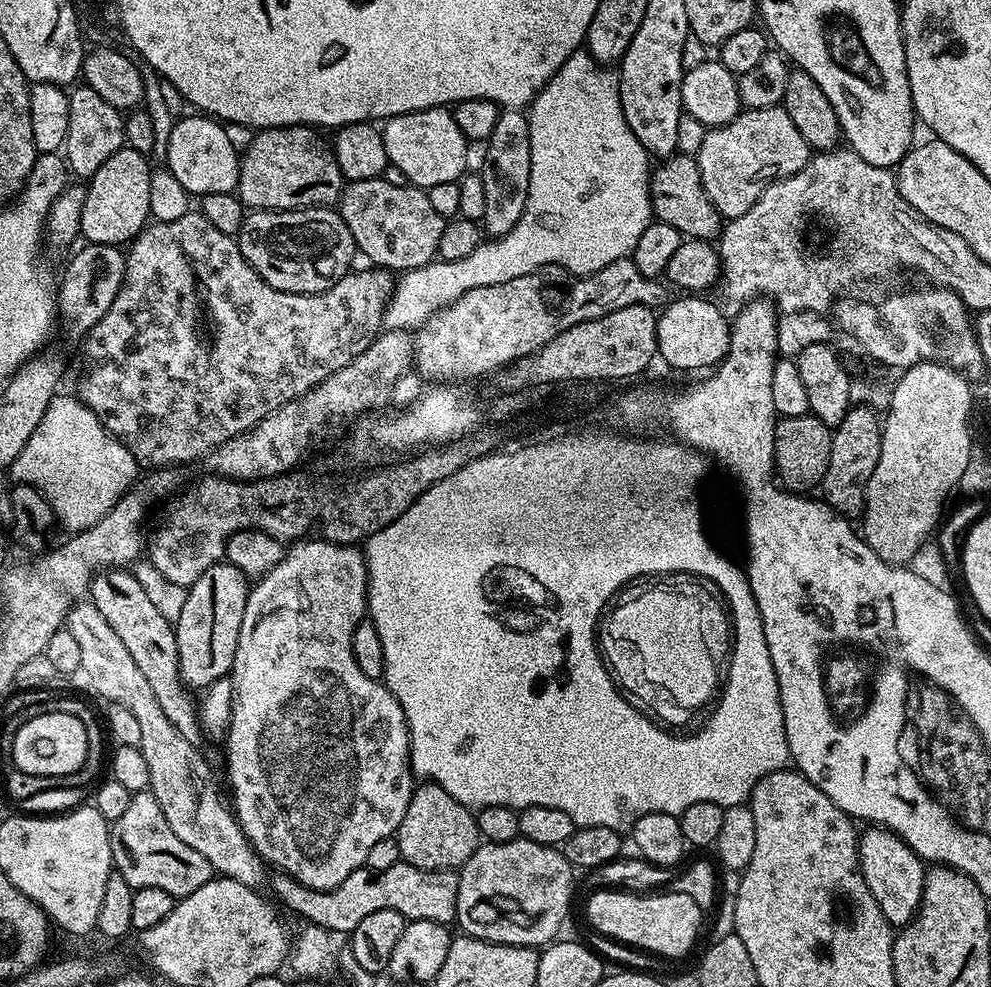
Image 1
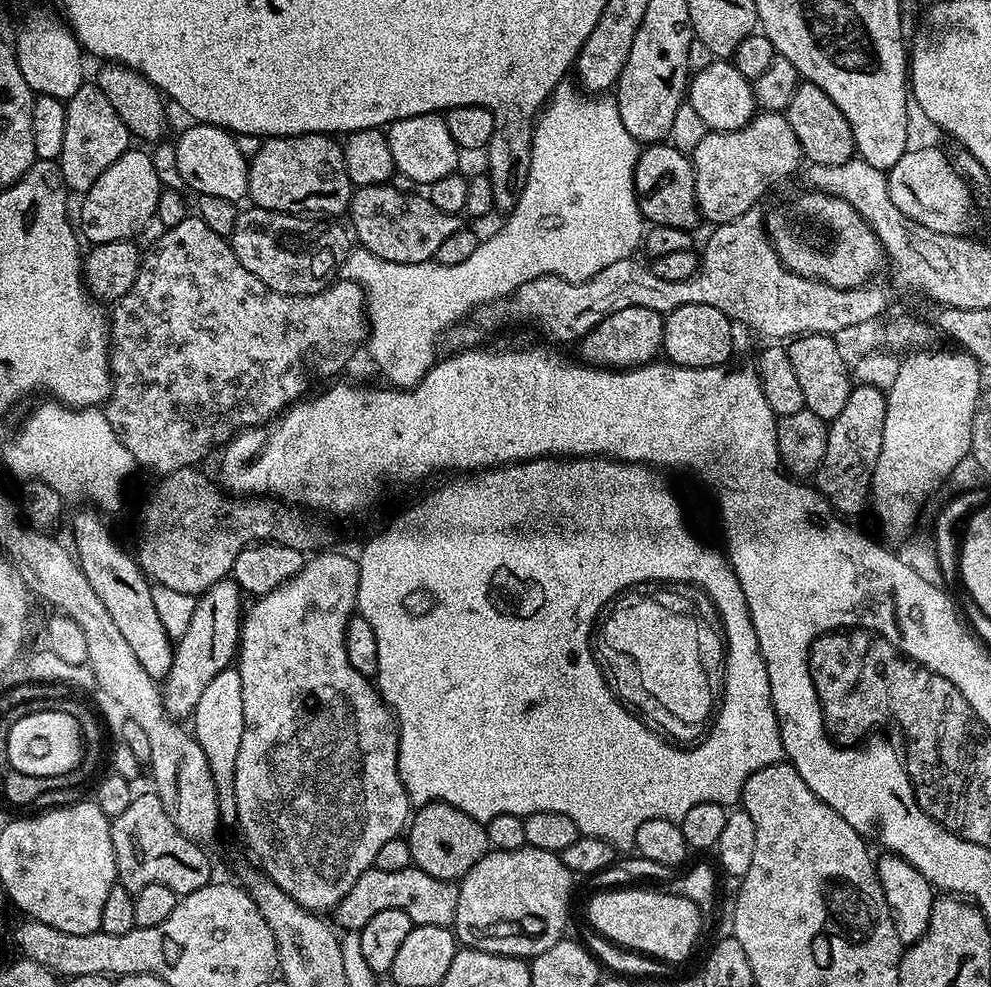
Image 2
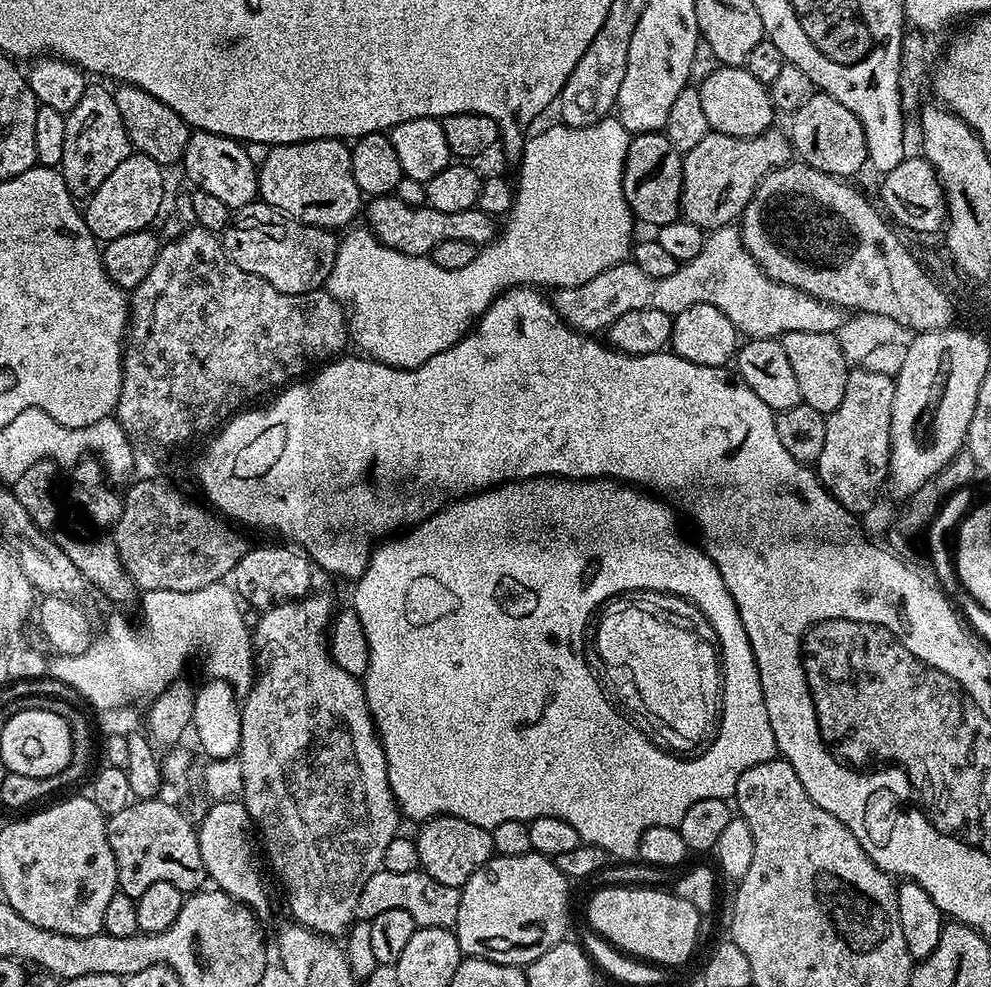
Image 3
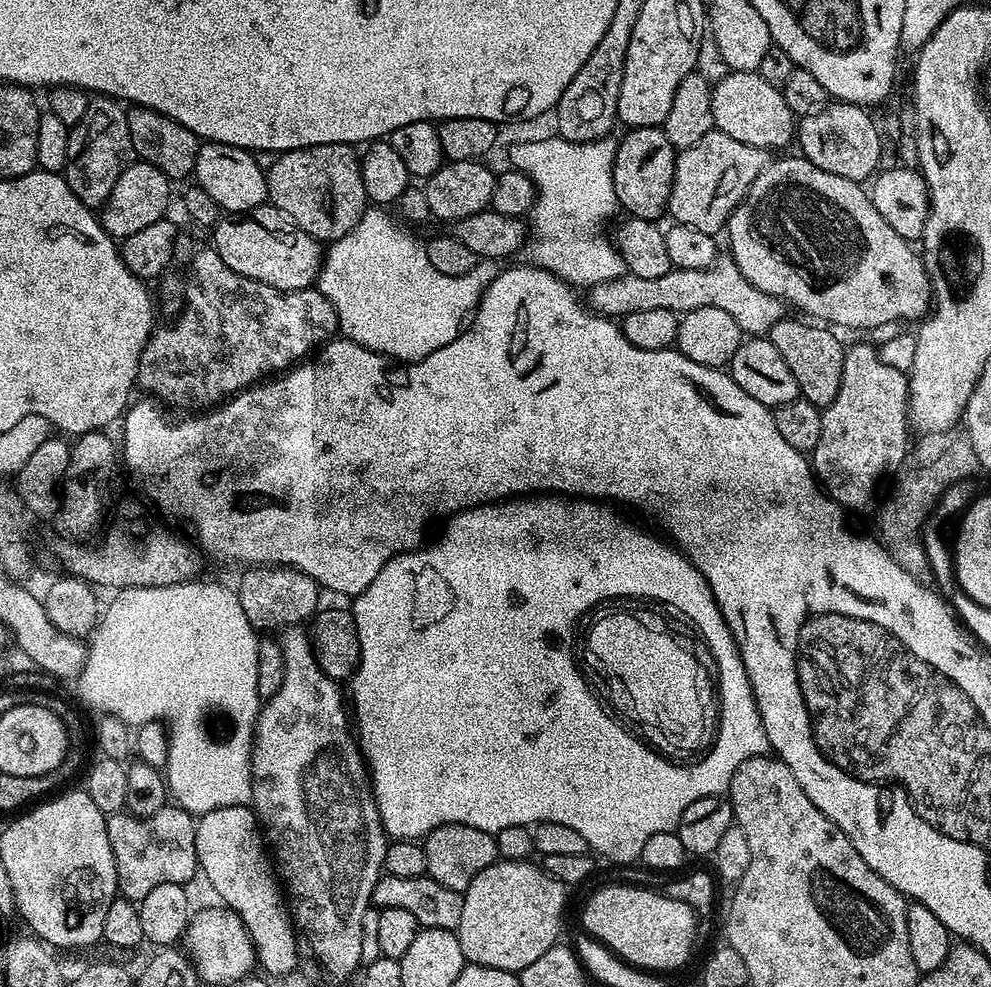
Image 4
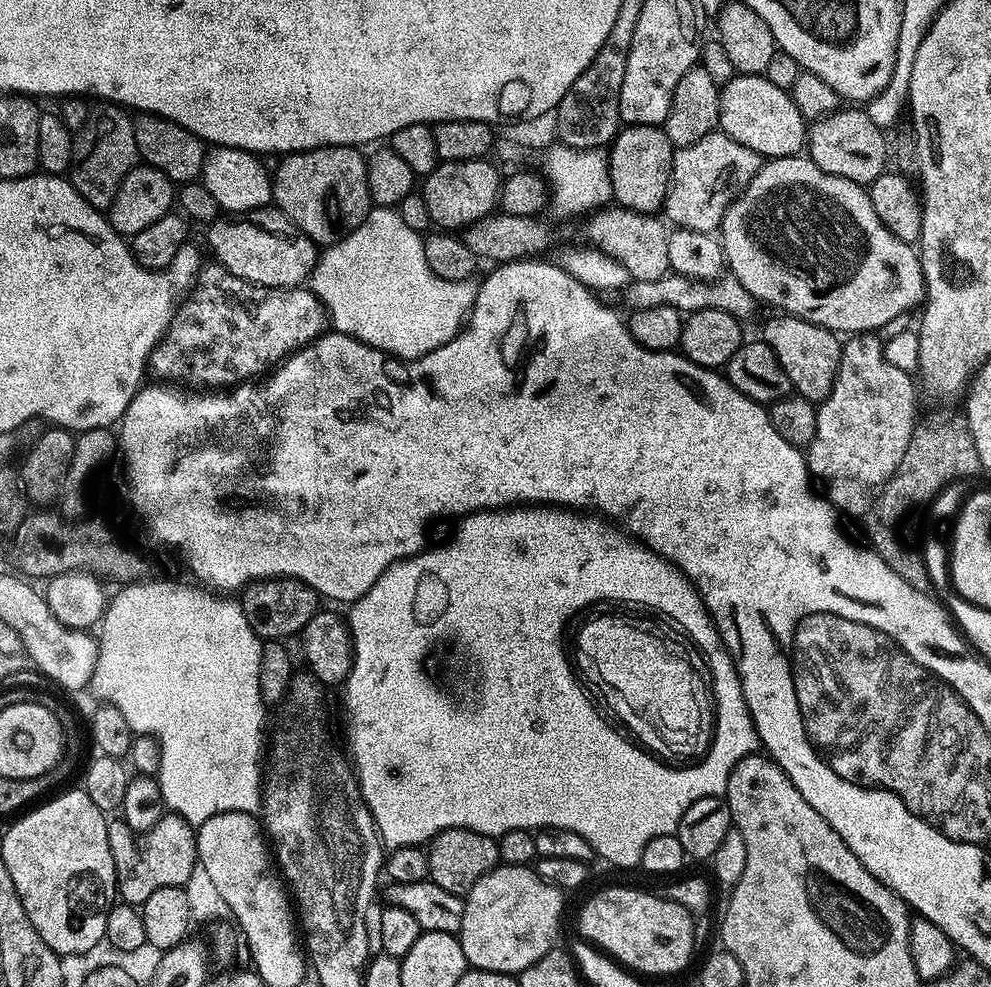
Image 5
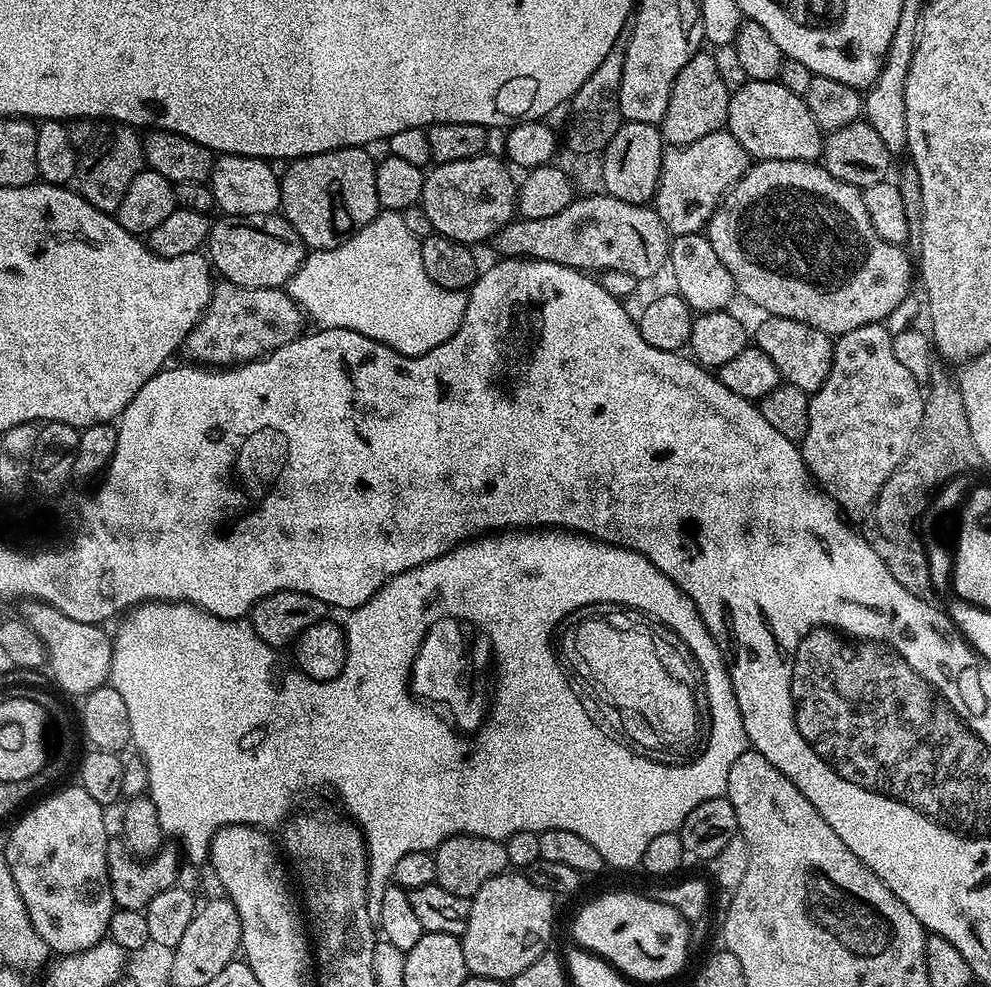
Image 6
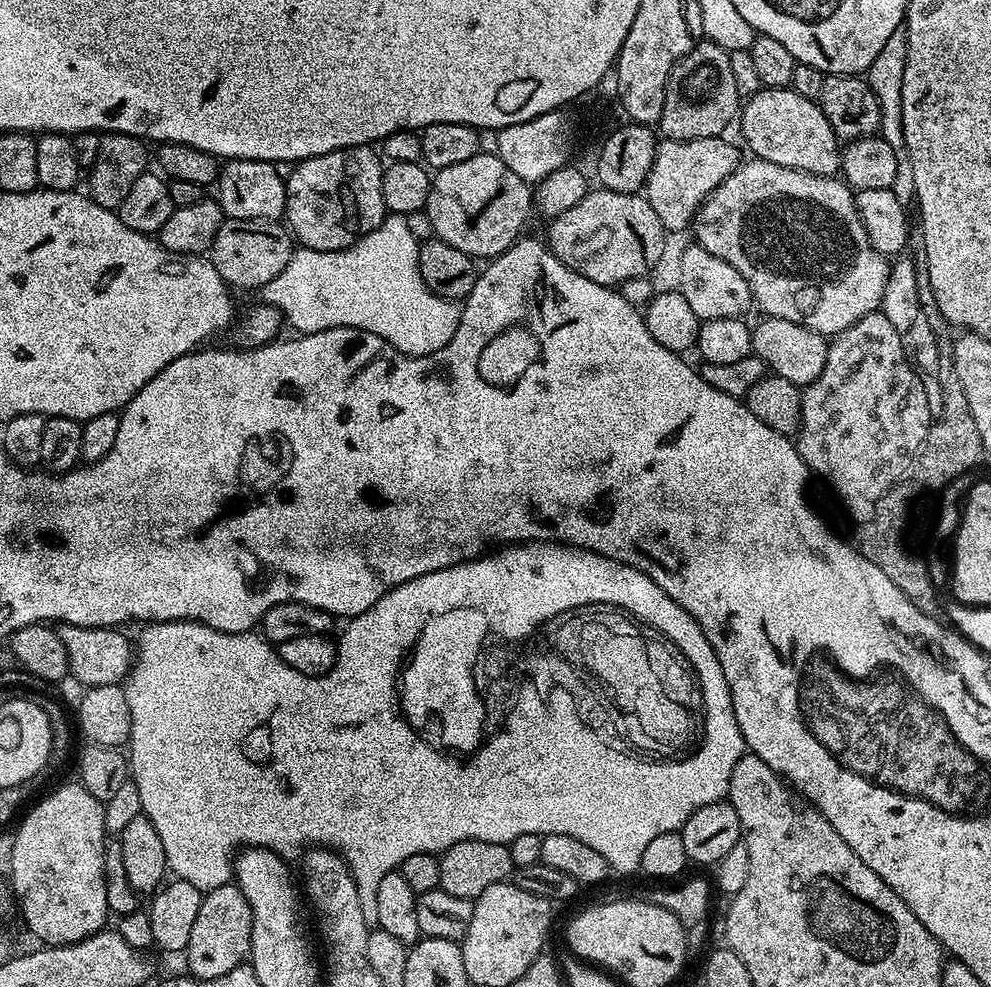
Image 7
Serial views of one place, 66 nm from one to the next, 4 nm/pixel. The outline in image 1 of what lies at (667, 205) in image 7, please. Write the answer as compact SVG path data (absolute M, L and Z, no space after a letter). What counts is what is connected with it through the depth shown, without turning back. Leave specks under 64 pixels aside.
M783 106L775 108L750 108L741 111L728 124L721 128L709 128L706 138L702 142L702 150L695 156L696 165L702 174L702 186L725 221L738 218L758 202L758 198L774 182L790 178L806 166L810 158L810 149L806 138L798 134L798 126L794 126L790 114L786 114Z

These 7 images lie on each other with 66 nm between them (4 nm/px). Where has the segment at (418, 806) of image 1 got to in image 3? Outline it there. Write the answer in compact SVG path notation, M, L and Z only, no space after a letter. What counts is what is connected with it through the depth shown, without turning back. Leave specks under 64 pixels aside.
M434 816L419 825L420 833L415 833L416 849L420 859L420 868L430 878L442 882L442 886L454 886L461 889L487 860L491 860L491 831L482 826L474 826L474 822L466 822L461 816Z

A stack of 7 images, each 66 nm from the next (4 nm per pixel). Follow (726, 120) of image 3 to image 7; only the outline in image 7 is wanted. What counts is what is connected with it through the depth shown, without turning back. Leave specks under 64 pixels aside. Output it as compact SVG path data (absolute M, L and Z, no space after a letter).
M790 86L761 87L759 92L743 101L739 124L745 142L752 147L751 155L757 160L819 176L836 176L841 171L842 144L826 114L822 114L817 101L802 98L802 94Z

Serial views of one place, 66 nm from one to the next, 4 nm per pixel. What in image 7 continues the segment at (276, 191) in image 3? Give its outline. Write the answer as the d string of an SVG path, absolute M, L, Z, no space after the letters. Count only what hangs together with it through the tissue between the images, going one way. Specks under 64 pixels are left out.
M372 146L343 148L330 154L318 154L309 160L301 160L295 165L292 175L286 182L288 186L286 224L293 237L303 247L312 248L316 252L337 252L356 244L379 224L384 223L385 216L389 215L382 194L385 165L380 164L381 157L378 152L376 157L375 151L377 152L377 149Z

